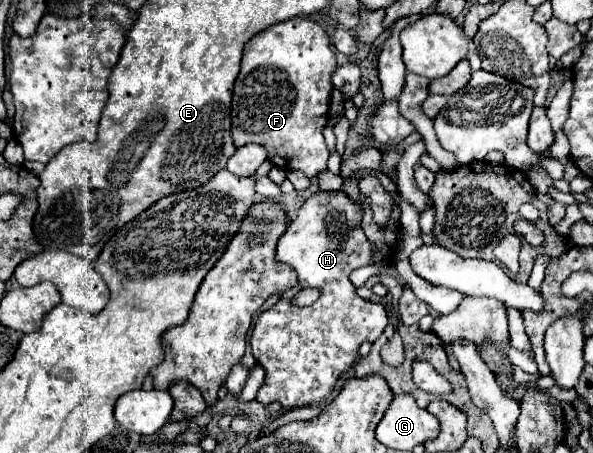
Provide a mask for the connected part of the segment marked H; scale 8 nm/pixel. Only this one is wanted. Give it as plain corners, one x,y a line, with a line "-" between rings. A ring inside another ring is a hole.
320,191
312,195
310,199
306,199
306,203
298,211
298,217
288,223
288,229
278,239
276,261
290,265
298,273
298,285
292,291
286,291
272,309
264,311
262,317
258,317
252,337
250,337
254,359
266,371
264,385
260,387
256,395
260,403
268,405
268,403
278,401
284,409
298,409
298,407
326,401
332,395
338,379
358,361
360,345
364,341
374,343
382,335
384,327
388,325
386,309
382,305
376,305
376,303
370,303
358,297
350,281
350,273
354,269
374,263
372,243
364,235
360,221
362,221
362,207
354,203
348,195
344,195
342,191
338,193
-
306,287
314,287
320,291
318,301
312,303
310,307
294,305
292,303
294,295

